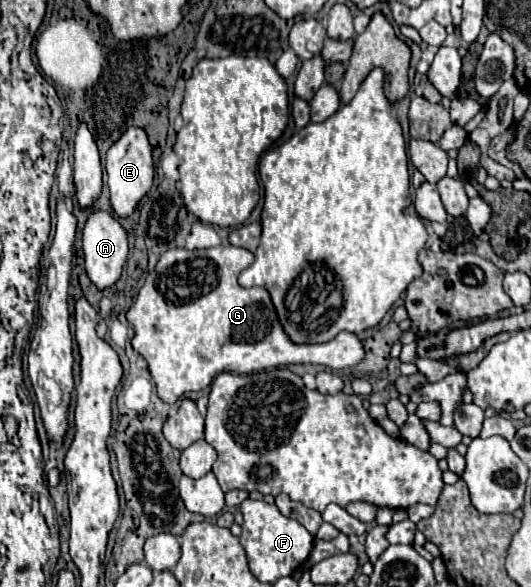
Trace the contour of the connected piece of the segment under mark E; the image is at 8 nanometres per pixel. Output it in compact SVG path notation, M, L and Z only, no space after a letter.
M140 126L128 128L108 150L106 154L106 172L108 172L108 188L112 210L116 216L130 216L136 204L146 196L154 182L154 162L152 162L152 146L148 142L148 134Z

